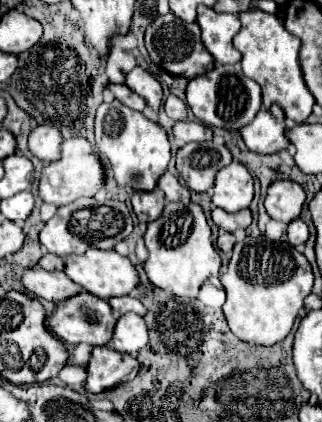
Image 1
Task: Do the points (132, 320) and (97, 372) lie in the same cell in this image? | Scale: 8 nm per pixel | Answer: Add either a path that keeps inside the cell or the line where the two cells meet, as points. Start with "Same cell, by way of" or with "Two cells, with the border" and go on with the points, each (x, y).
Two cells, with the border (108, 345), (108, 348), (112, 348), (112, 350), (115, 350), (116, 352), (130, 354), (130, 356), (137, 357)

